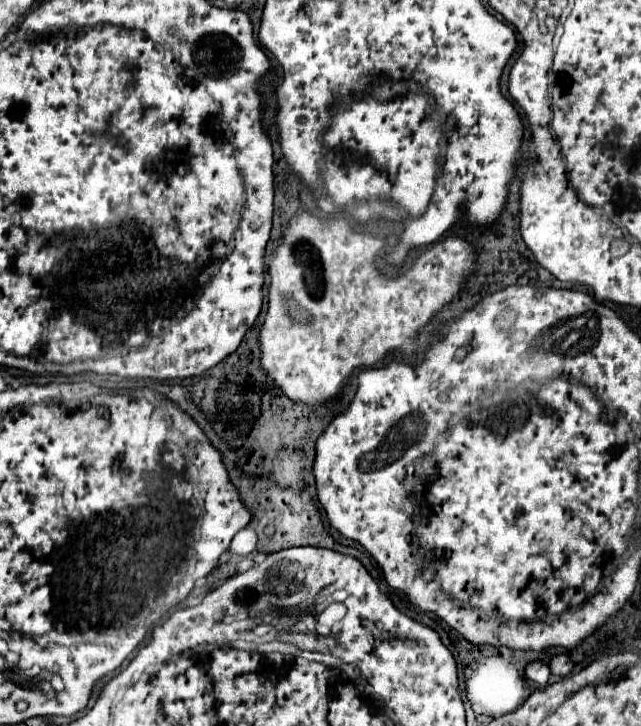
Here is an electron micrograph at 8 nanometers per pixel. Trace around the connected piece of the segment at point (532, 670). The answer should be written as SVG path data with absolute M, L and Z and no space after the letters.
M534 661L526 667L526 679L540 685L540 687L546 687L548 677L550 677L550 669L548 669L548 665L544 665L540 661Z

